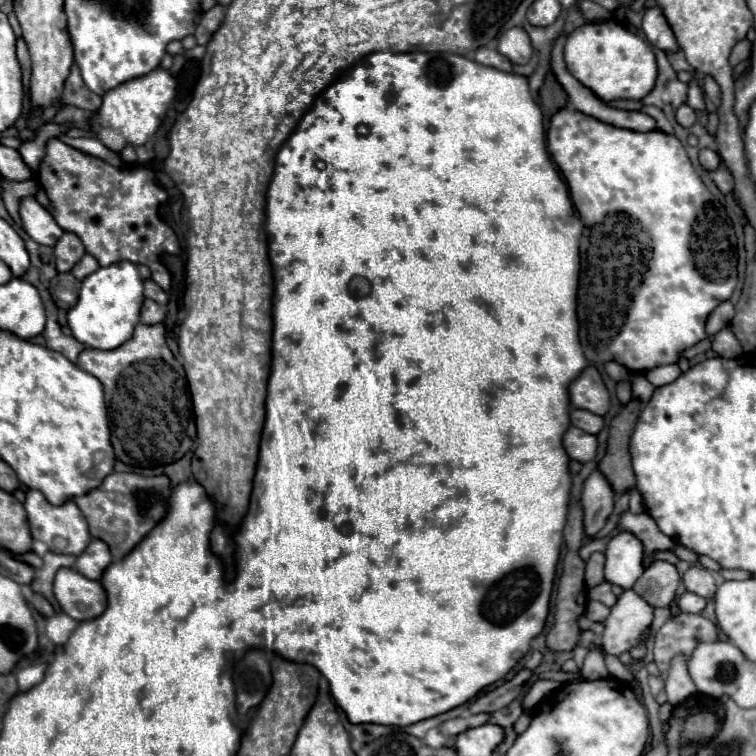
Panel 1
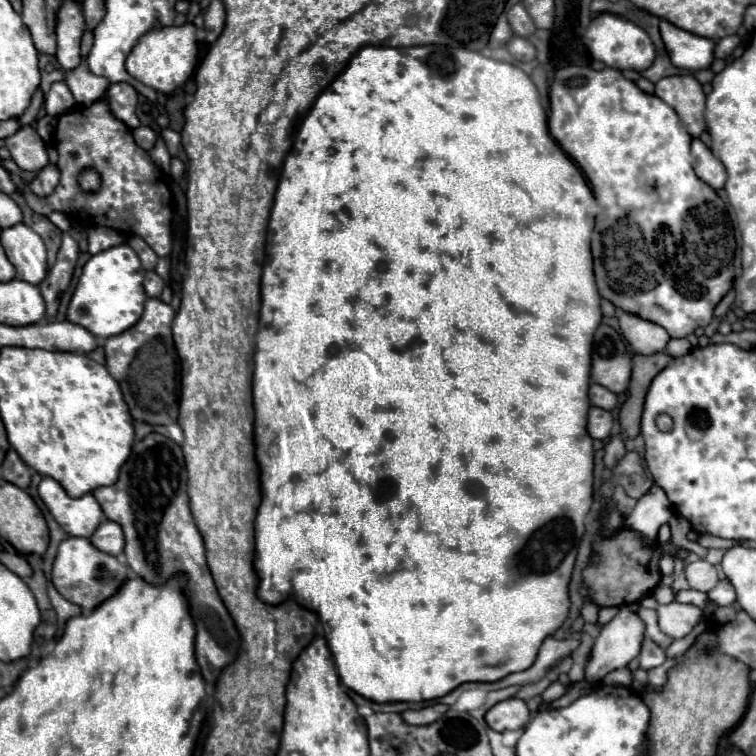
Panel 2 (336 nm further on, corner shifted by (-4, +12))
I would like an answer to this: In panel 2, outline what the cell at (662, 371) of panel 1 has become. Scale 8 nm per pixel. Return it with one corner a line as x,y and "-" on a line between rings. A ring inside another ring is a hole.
673,338
667,344
667,354
671,354
673,358
679,358
679,356
687,354
689,350
691,350
691,344
687,338

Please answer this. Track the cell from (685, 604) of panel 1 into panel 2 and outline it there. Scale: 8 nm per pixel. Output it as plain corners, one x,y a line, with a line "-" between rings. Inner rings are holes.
721,580
711,592
709,592
709,600
713,600
717,606
731,606
735,604
735,588
729,580

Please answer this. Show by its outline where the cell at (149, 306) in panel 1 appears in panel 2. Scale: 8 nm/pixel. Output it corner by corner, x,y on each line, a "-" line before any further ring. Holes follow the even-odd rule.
145,272
143,288
145,288
145,292
147,292
149,298
159,298
163,286
165,286
165,282
161,280
161,276
157,272

